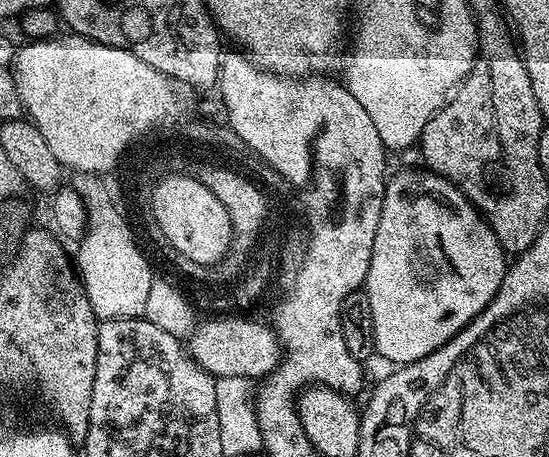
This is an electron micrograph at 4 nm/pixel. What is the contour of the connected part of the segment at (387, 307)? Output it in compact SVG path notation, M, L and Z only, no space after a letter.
M421 170L421 172L400 172L396 177L389 179L384 186L382 198L382 214L378 218L378 234L374 234L374 254L370 254L370 270L364 280L363 291L370 298L370 314L374 318L374 342L376 352L384 355L392 366L418 362L418 358L426 358L434 350L438 350L450 338L462 331L498 294L498 286L502 286L506 271L506 253L504 247L498 242L494 230L488 225L487 220L480 215L480 211L467 200L460 188L454 187L446 178L436 172Z

